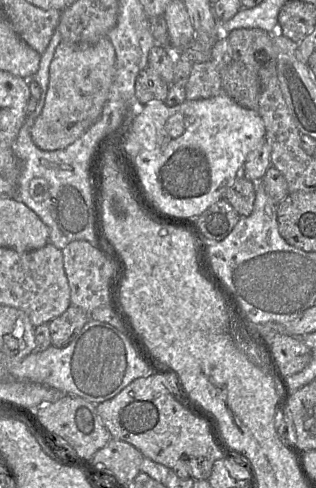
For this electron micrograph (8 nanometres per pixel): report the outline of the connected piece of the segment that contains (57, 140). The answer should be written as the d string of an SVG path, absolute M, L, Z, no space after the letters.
M107 37L92 45L60 42L49 68L44 107L30 130L38 148L55 151L68 147L100 116L114 83L115 64L115 51Z

